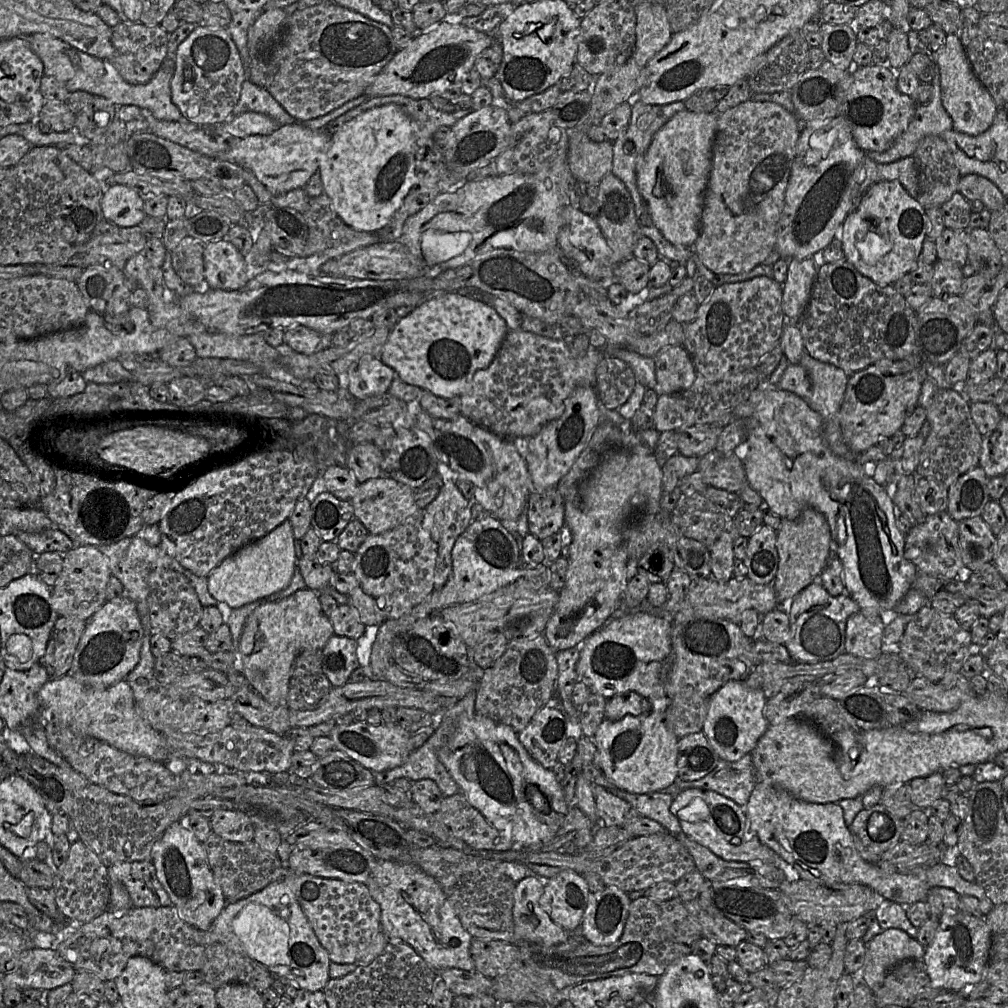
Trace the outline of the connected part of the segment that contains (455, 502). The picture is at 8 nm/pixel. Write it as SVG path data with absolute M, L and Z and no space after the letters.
M447 477L437 497L421 511L420 521L422 527L429 532L433 541L437 544L437 558L434 570L434 588L441 589L449 579L452 571L451 553L457 538L467 529L471 523L471 513L474 519L493 516L479 503L472 504L462 495L451 477Z

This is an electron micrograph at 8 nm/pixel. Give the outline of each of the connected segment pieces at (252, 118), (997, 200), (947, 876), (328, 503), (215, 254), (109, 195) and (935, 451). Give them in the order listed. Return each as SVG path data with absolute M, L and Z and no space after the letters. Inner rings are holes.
M252 111L234 115L227 121L213 125L224 127L224 132L240 138L250 135L267 135L282 127L270 117Z
M977 174L961 176L957 192L970 202L981 201L990 211L1006 207L1006 197L999 188L989 179Z
M939 862L926 867L919 874L925 875L925 880L930 887L950 888L960 896L975 896L980 902L980 910L983 915L989 914L995 906L976 881L969 882L961 877L956 866L948 866Z
M328 491L320 493L311 503L311 527L324 542L337 542L338 537L354 518L354 510L350 501L342 501Z
M221 239L205 244L203 258L211 288L235 291L249 282L245 256L231 242Z
M112 184L101 200L103 218L121 227L139 225L145 218L144 197L122 184Z
M956 389L938 390L926 408L926 420L931 429L921 449L915 475L935 479L949 487L960 475L979 466L983 436L972 419L970 402Z

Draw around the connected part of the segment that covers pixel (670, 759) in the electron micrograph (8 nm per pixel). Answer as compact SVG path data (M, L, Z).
M663 706L654 707L647 713L633 716L626 715L620 720L604 719L598 726L593 738L597 747L598 765L604 775L618 788L630 793L642 794L662 791L678 779L677 743L679 738L667 727Z

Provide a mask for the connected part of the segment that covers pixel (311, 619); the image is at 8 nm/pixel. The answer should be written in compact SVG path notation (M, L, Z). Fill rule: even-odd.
M304 588L289 597L263 602L246 619L239 643L239 669L252 689L268 703L286 705L289 681L297 656L303 651L321 651L332 635L332 624L321 608L319 594L316 591Z

